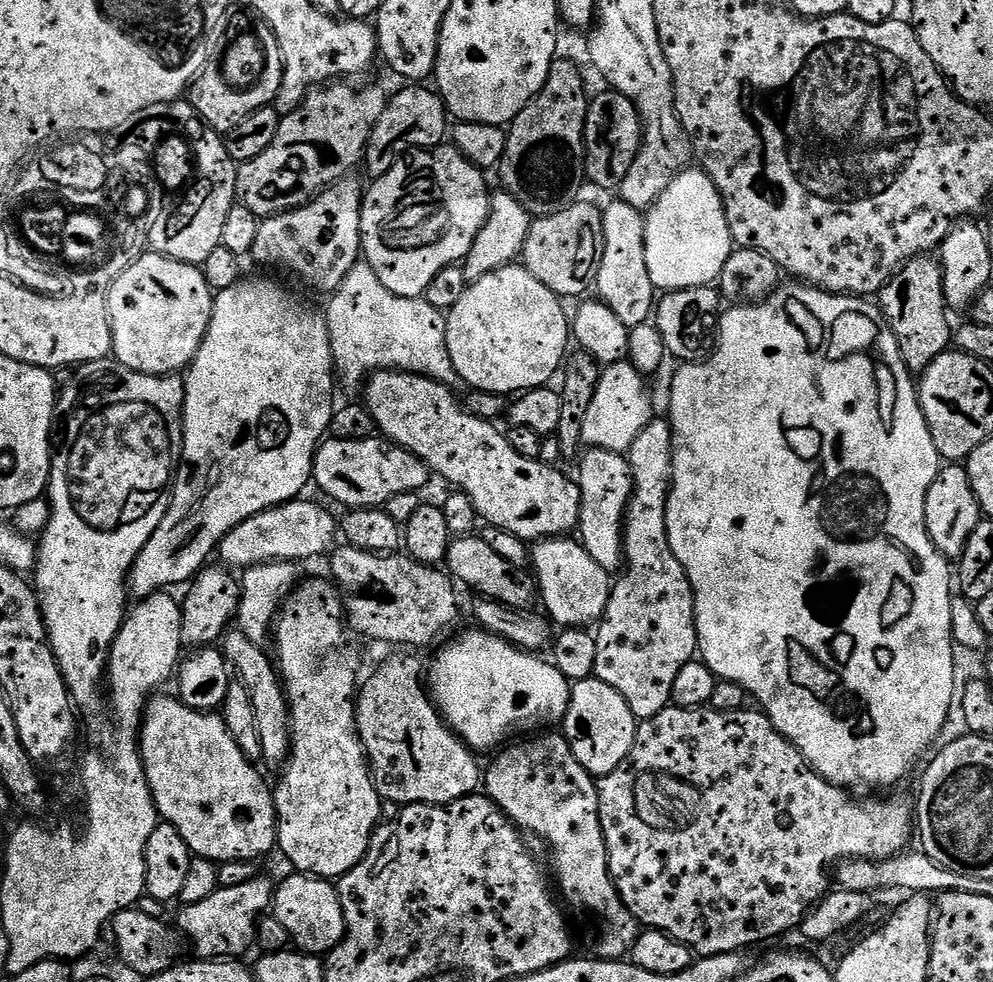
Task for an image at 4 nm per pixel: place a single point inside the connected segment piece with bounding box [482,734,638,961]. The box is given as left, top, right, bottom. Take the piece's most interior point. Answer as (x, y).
(544, 790)

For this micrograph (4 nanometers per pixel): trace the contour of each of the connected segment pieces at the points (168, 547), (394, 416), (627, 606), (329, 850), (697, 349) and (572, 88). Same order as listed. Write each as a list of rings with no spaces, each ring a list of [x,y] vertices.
[[[244,278],[239,284],[215,293],[212,301],[210,326],[206,330],[198,354],[192,359],[191,365],[187,369],[184,381],[184,415],[182,417],[184,439],[178,452],[178,467],[172,489],[172,501],[166,510],[166,518],[162,518],[158,530],[154,530],[154,534],[150,534],[150,542],[146,542],[146,546],[134,562],[132,571],[128,574],[128,591],[137,601],[142,601],[147,596],[153,596],[155,592],[172,590],[175,584],[187,585],[196,573],[209,563],[208,555],[211,552],[213,555],[219,549],[224,535],[230,530],[234,530],[234,526],[246,522],[246,518],[264,512],[267,508],[277,508],[280,504],[297,499],[303,493],[300,491],[313,479],[312,465],[316,458],[316,450],[325,439],[332,421],[334,411],[332,391],[335,388],[338,388],[338,384],[334,379],[330,334],[323,311],[315,312],[314,309],[299,304],[282,285],[275,284],[272,280],[248,280],[248,278]]]
[[[374,372],[368,377],[366,383],[363,385],[362,403],[368,412],[372,416],[372,420],[375,422],[379,435],[387,438],[396,444],[399,448],[405,448],[415,454],[417,458],[422,461],[428,468],[429,473],[441,476],[444,480],[449,480],[456,488],[461,488],[462,491],[468,495],[470,503],[476,507],[476,512],[482,519],[488,520],[487,522],[493,528],[503,528],[504,531],[514,534],[518,538],[522,538],[525,542],[539,542],[549,538],[560,538],[568,532],[577,527],[580,523],[580,486],[575,479],[567,480],[559,471],[559,467],[551,464],[542,464],[539,460],[531,460],[530,458],[522,458],[522,454],[518,454],[518,450],[514,450],[514,446],[510,446],[507,435],[503,431],[499,432],[496,429],[495,423],[479,420],[476,416],[471,416],[468,413],[467,407],[463,403],[460,404],[456,401],[456,396],[451,387],[447,384],[439,384],[436,380],[431,380],[425,376],[415,376],[413,372]]]
[[[653,418],[634,439],[626,455],[632,471],[632,497],[628,499],[628,513],[624,515],[623,523],[626,563],[615,577],[604,617],[598,621],[594,632],[597,644],[594,676],[606,682],[606,686],[614,686],[614,690],[626,698],[626,706],[630,706],[637,721],[641,721],[654,718],[654,714],[672,704],[678,670],[697,655],[696,597],[692,594],[690,578],[686,578],[686,570],[682,570],[682,562],[678,562],[674,550],[670,550],[666,530],[666,502],[672,488],[672,428],[667,419]]]
[[[304,580],[292,588],[274,621],[274,660],[286,689],[292,730],[292,751],[283,769],[284,781],[275,785],[274,799],[278,848],[296,867],[293,869],[309,876],[339,878],[362,862],[372,833],[382,820],[382,801],[376,793],[368,760],[356,732],[356,664],[346,653],[340,652],[340,648],[348,644],[344,637],[345,621],[344,624],[340,621],[346,616],[344,602],[335,583],[325,580]]]
[[[715,287],[687,288],[681,292],[666,292],[659,297],[654,308],[654,325],[661,332],[662,342],[669,357],[677,356],[680,362],[699,362],[713,351],[718,336],[718,317],[721,315],[722,297]]]
[[[555,59],[550,66],[550,74],[546,78],[546,82],[542,86],[542,90],[536,95],[531,102],[516,115],[516,119],[512,121],[507,129],[508,141],[506,142],[506,150],[502,154],[498,165],[498,173],[500,172],[500,180],[503,191],[512,195],[518,203],[528,211],[532,218],[538,216],[549,216],[550,214],[558,214],[558,210],[566,210],[570,205],[577,203],[581,199],[580,183],[585,183],[586,177],[584,174],[584,123],[586,122],[586,110],[588,109],[588,101],[590,97],[584,88],[584,78],[581,69],[569,61]]]

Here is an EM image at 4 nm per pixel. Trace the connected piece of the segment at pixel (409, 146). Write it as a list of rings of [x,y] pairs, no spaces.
[[[404,86],[401,92],[392,92],[382,118],[374,126],[364,150],[363,167],[368,167],[369,177],[386,174],[401,156],[417,150],[438,148],[445,143],[450,132],[450,113],[443,100],[431,87]]]

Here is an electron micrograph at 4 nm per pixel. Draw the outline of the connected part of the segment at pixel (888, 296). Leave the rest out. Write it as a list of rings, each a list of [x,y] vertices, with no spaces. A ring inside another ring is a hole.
[[[931,255],[915,256],[901,264],[900,269],[888,280],[888,285],[878,293],[878,307],[884,313],[884,320],[890,326],[894,338],[898,342],[898,350],[902,354],[902,362],[906,362],[908,371],[913,374],[923,374],[934,362],[934,358],[949,351],[954,340],[953,325],[948,325],[950,309],[945,303],[943,294],[943,270],[939,259]]]

